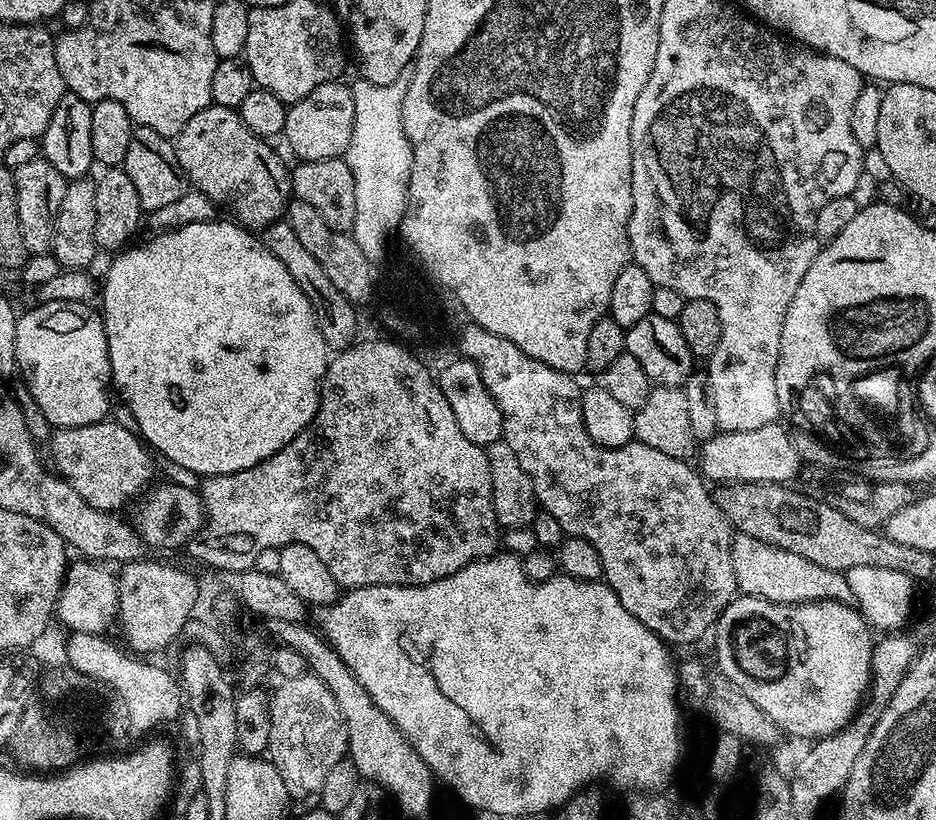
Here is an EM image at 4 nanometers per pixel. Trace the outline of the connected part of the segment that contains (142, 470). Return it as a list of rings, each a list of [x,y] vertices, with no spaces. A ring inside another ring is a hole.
[[[119,422],[108,423],[55,429],[50,437],[50,460],[56,463],[55,471],[90,506],[116,512],[128,499],[139,497],[149,487],[154,456],[133,429],[123,428]]]

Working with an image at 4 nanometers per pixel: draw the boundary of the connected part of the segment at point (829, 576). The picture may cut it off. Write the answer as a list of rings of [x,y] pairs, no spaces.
[[[739,534],[732,538],[732,561],[734,562],[734,578],[736,587],[745,596],[757,596],[775,604],[809,604],[815,600],[833,600],[843,604],[852,604],[852,591],[848,585],[848,577],[843,572],[825,570],[814,562],[802,558],[802,554],[790,554],[790,550],[782,550],[773,544],[762,542],[758,538],[750,538]]]

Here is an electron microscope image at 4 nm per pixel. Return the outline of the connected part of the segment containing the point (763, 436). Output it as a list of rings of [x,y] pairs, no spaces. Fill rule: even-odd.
[[[777,422],[758,426],[758,430],[742,430],[741,432],[720,432],[703,441],[699,453],[698,468],[709,481],[739,482],[753,480],[759,484],[771,482],[782,484],[792,482],[800,472],[802,461],[796,449],[795,439]]]

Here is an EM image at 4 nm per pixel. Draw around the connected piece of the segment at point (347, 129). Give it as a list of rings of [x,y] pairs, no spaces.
[[[333,82],[310,90],[306,98],[289,107],[282,136],[288,139],[297,161],[335,160],[347,153],[353,130],[354,98],[351,87],[344,82]]]

